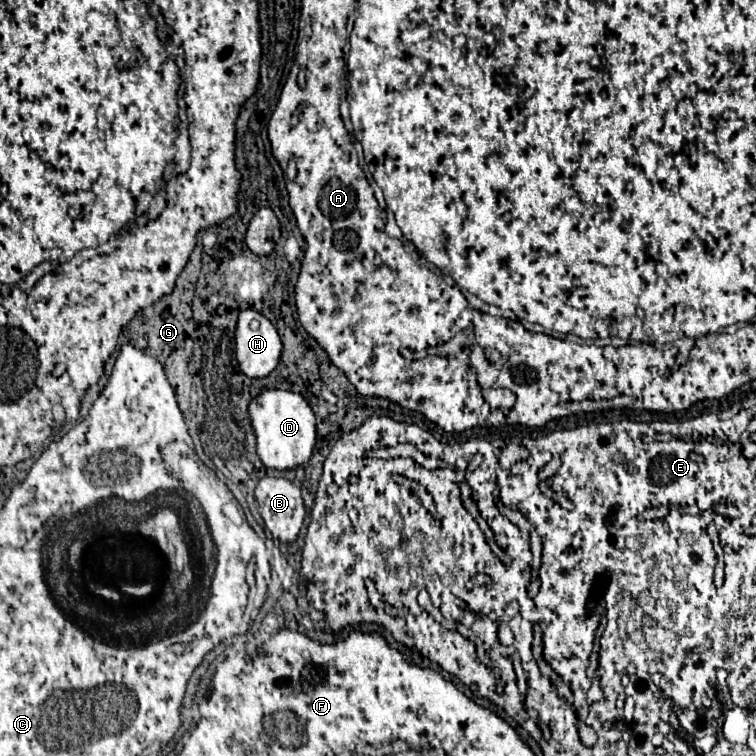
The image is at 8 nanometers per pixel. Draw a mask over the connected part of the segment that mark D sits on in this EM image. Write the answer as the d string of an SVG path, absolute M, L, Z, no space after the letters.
M266 388L258 394L258 398L250 402L248 414L258 440L258 456L266 468L290 470L310 460L316 444L316 420L302 394L280 388Z

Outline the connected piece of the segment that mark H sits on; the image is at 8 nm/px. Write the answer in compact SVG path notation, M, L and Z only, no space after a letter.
M242 310L236 326L236 360L250 378L268 376L282 352L282 342L272 322L256 310Z

